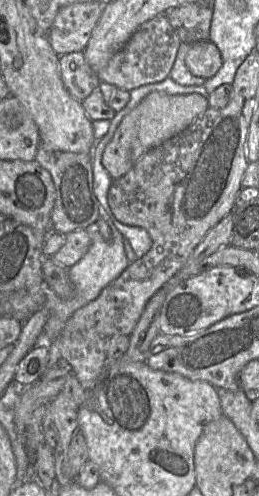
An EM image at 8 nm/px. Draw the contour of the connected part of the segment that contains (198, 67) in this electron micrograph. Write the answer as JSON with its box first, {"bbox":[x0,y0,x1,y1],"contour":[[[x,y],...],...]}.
{"bbox":[185,39,222,79],"contour":[[[208,39],[191,43],[185,64],[193,75],[208,79],[221,68],[222,57],[217,46]]]}

